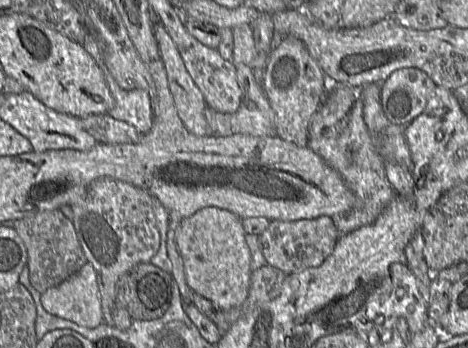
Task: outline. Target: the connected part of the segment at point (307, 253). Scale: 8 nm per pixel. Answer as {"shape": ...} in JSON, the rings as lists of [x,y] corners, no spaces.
{"shape":[[[323,215],[295,221],[273,220],[259,237],[267,263],[289,275],[322,264],[333,252],[340,233],[333,218]]]}

